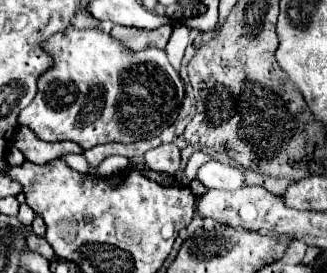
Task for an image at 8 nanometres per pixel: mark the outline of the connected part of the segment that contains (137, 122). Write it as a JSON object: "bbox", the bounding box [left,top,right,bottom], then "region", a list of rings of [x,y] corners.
{"bbox":[19,27,183,149],"region":[[[69,27],[65,29],[63,33],[55,33],[51,39],[47,39],[43,43],[43,49],[53,57],[53,65],[39,77],[37,81],[37,95],[35,99],[19,113],[19,125],[27,125],[39,139],[43,141],[75,141],[79,143],[83,149],[91,149],[95,145],[103,145],[103,143],[133,143],[133,141],[143,141],[143,139],[151,139],[151,137],[157,137],[161,135],[163,129],[167,129],[169,125],[175,123],[177,115],[179,115],[179,109],[181,109],[181,103],[183,103],[183,81],[179,77],[179,73],[171,67],[167,55],[163,49],[155,49],[155,47],[147,47],[143,51],[131,51],[127,49],[123,43],[119,43],[117,39],[113,39],[109,33],[103,33],[101,29],[75,29],[75,27]]]}

